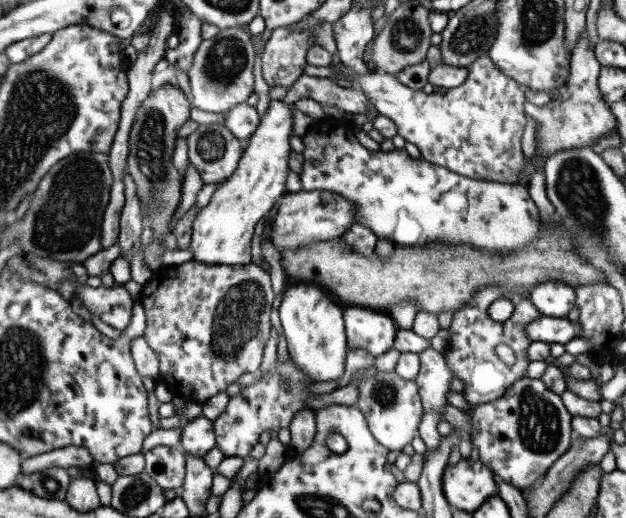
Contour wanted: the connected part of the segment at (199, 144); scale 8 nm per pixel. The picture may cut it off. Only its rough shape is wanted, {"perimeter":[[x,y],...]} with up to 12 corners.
{"perimeter":[[223,124],[186,136],[203,184],[233,173],[243,144]]}

